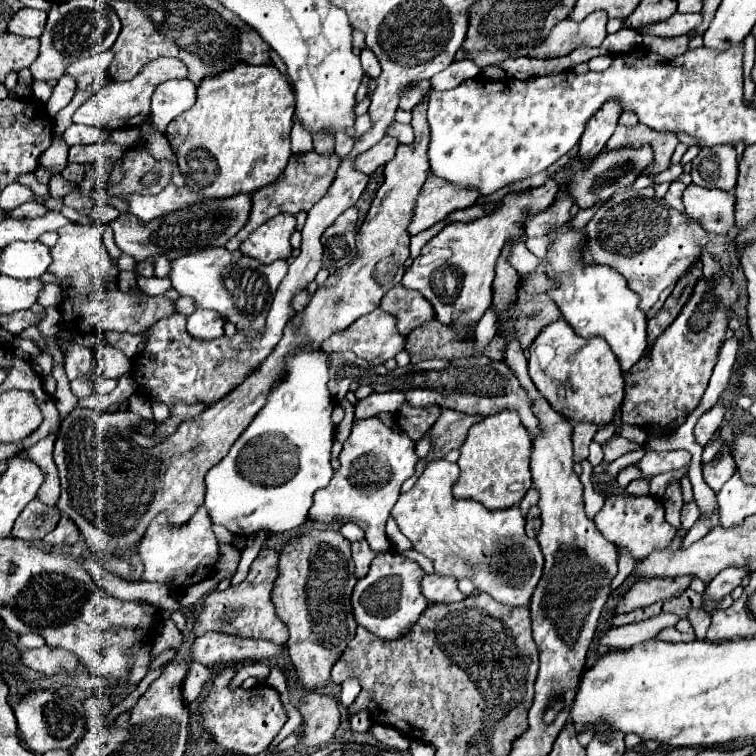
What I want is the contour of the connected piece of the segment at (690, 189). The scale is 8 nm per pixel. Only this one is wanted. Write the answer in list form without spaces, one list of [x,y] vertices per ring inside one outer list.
[[[687,186],[683,192],[687,216],[701,222],[709,234],[725,236],[735,230],[735,194],[709,190],[701,186]]]

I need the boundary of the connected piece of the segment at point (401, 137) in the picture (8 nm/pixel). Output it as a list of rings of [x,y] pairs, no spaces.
[[[393,122],[393,124],[387,128],[385,134],[397,138],[397,140],[403,142],[403,144],[411,144],[411,142],[413,142],[413,130],[411,130],[411,124],[399,124],[399,122]]]

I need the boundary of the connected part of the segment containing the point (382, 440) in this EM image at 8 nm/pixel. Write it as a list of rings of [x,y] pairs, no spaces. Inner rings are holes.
[[[379,418],[357,420],[349,440],[343,444],[339,454],[339,470],[335,470],[331,484],[315,492],[315,502],[309,510],[313,522],[331,524],[333,520],[361,520],[367,522],[365,540],[375,552],[385,552],[391,548],[385,522],[399,498],[401,484],[415,474],[419,456],[415,454],[415,442],[405,434],[385,426]]]

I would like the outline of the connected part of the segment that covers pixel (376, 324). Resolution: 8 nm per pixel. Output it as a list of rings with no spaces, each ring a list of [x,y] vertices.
[[[381,308],[373,310],[371,314],[367,316],[361,316],[361,320],[355,320],[347,330],[339,332],[339,334],[333,334],[329,336],[321,348],[325,352],[355,352],[359,358],[367,360],[369,364],[373,366],[382,365],[388,359],[394,358],[397,353],[404,350],[405,347],[405,338],[397,332],[395,328],[395,318],[387,312],[383,312]]]

